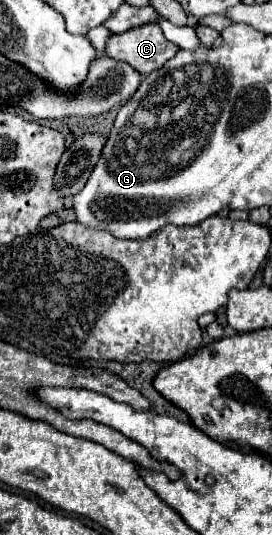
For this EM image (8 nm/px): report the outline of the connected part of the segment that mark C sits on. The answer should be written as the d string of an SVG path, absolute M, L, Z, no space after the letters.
M151 22L145 26L135 26L135 30L127 30L127 34L111 34L105 46L105 56L127 62L139 74L147 76L153 70L163 68L167 60L177 54L179 46L169 42L159 24Z

